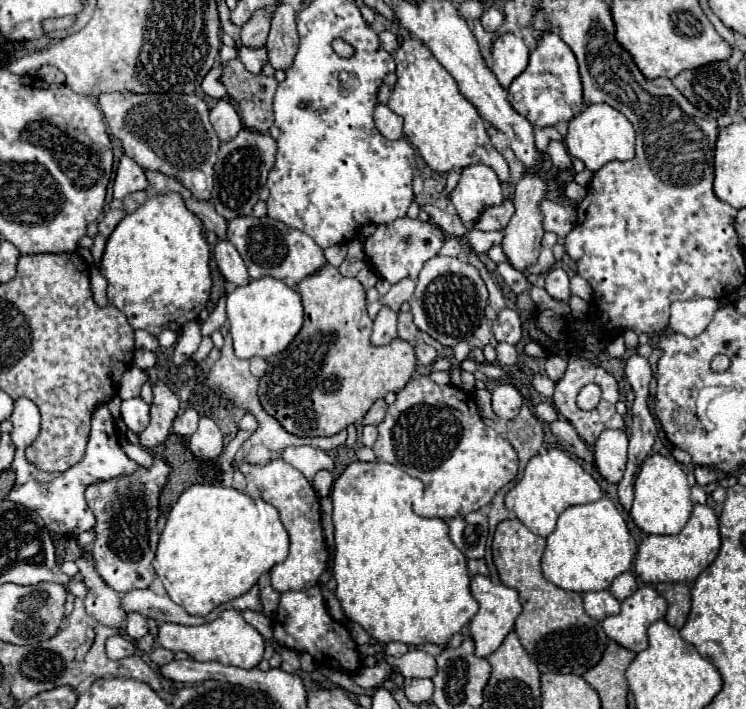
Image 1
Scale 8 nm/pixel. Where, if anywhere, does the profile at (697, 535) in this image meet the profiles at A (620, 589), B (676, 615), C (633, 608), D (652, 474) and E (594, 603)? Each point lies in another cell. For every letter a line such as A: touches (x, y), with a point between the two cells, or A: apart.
A: touches (635, 576)
B: touches (673, 582)
C: touches (646, 583)
D: touches (680, 531)
E: touches (635, 555)

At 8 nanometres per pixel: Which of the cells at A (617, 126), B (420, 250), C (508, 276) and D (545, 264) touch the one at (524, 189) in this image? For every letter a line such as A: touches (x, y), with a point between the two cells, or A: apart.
A: apart
B: apart
C: touches (513, 266)
D: touches (535, 262)

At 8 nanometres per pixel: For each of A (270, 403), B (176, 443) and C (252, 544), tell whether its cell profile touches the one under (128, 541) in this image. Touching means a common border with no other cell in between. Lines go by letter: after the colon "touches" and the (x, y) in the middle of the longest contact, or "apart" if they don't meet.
A: apart
B: touches (166, 482)
C: touches (154, 555)

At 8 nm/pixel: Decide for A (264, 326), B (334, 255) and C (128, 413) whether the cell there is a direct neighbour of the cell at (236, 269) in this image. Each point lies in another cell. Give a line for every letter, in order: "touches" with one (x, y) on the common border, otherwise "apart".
A: touches (240, 285)
B: apart
C: apart

